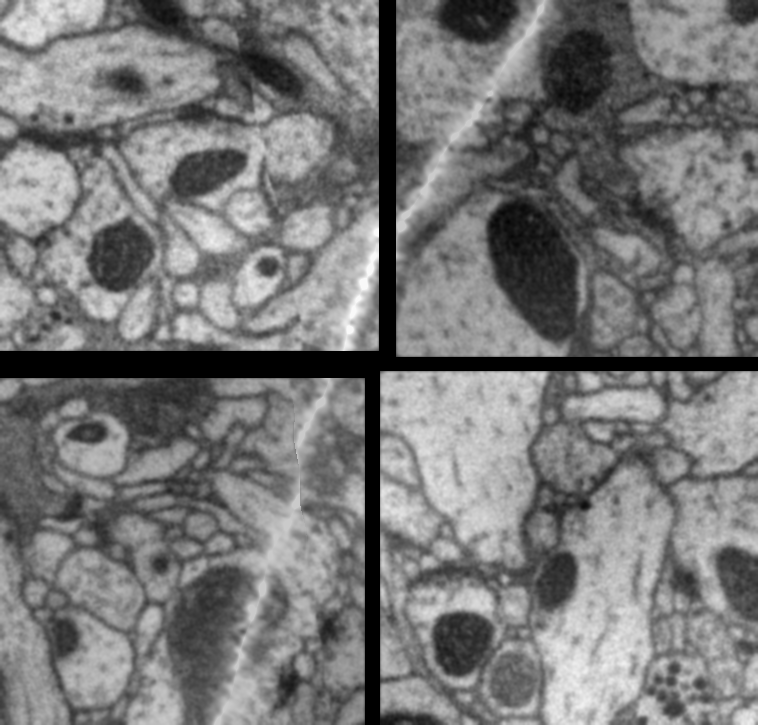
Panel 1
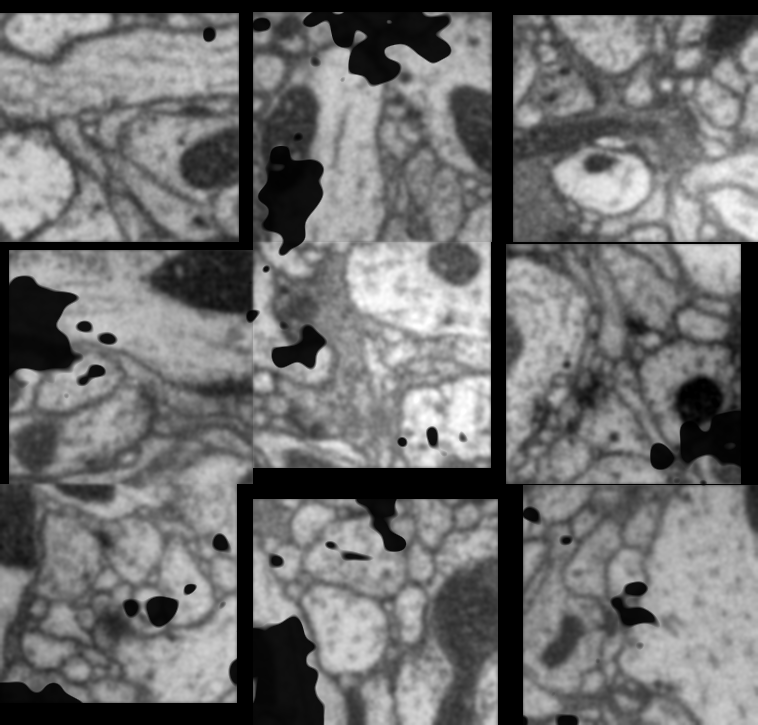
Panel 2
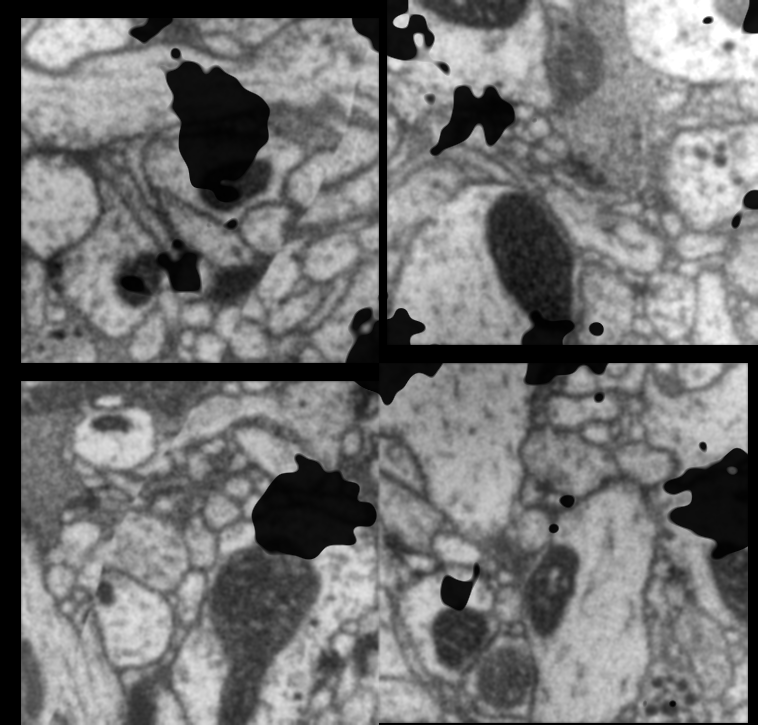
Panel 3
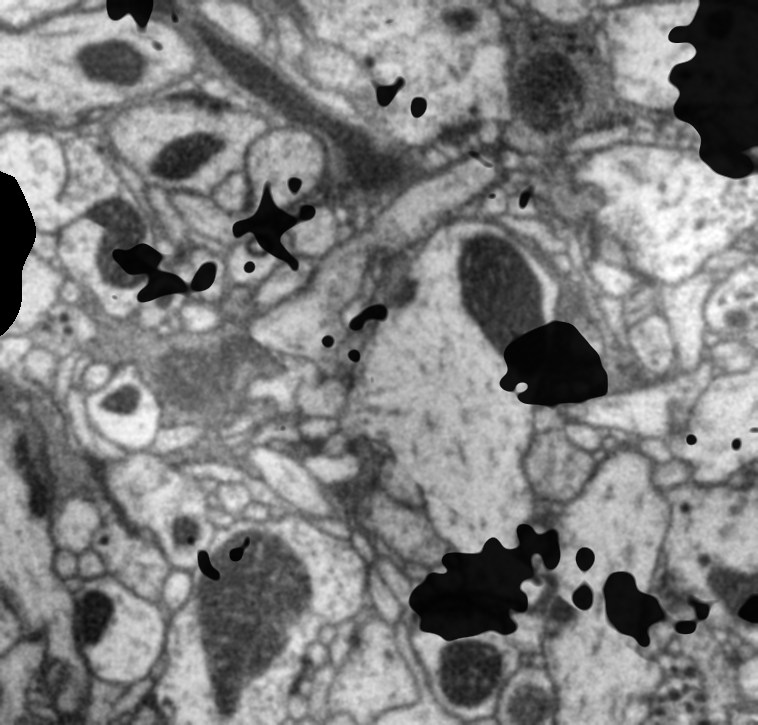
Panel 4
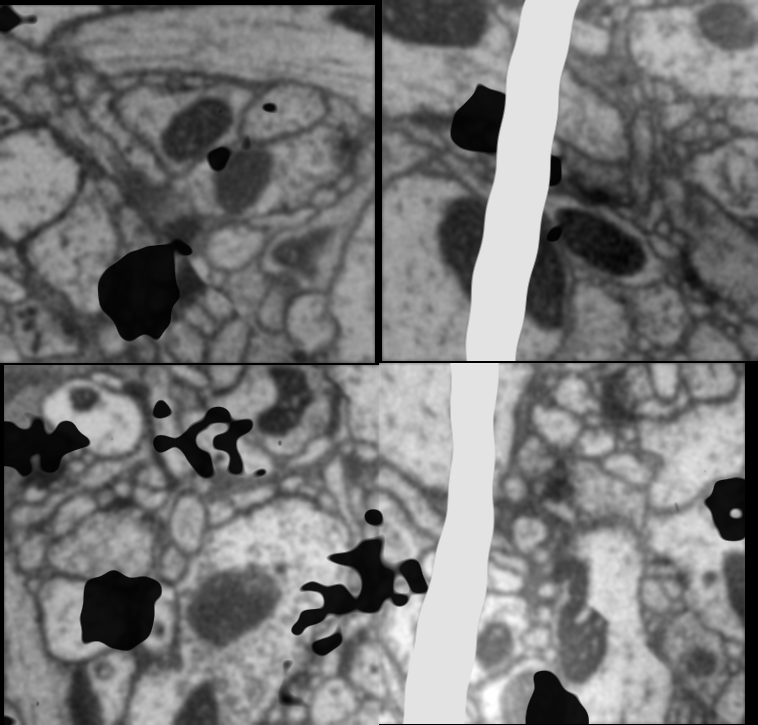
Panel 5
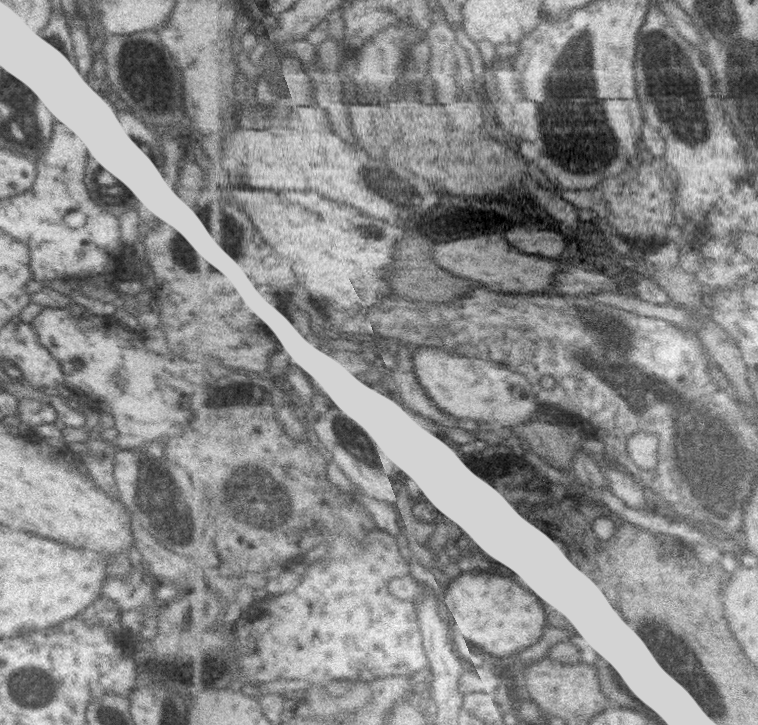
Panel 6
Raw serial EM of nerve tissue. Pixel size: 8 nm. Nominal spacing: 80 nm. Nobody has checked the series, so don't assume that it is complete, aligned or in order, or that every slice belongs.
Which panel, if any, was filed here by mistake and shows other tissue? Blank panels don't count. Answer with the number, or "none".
6

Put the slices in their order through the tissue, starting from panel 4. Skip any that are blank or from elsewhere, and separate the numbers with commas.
4, 1, 3, 2, 5

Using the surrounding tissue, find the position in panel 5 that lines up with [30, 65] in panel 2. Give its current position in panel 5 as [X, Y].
[11, 44]

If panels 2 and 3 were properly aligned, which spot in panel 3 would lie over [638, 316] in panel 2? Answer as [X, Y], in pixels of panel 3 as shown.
[399, 540]

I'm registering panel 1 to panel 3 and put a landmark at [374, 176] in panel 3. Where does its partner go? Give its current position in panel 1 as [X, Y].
[338, 154]

